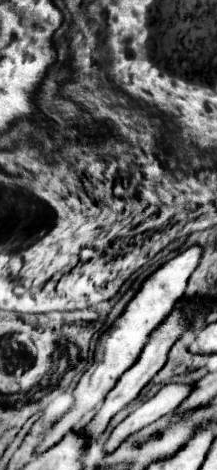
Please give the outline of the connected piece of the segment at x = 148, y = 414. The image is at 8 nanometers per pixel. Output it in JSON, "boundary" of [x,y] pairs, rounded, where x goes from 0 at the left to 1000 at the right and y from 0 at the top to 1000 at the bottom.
{"boundary":[[[765,817],[747,830],[728,830],[719,843],[700,843],[691,851],[645,860],[590,889],[571,889],[516,915],[507,932],[479,945],[479,966],[516,966],[525,957],[553,953],[553,945],[590,928],[627,923],[636,915],[673,911],[682,902],[700,902],[728,889],[793,877],[793,868],[811,868],[811,860],[829,860],[829,851],[848,851],[848,843],[866,843],[866,826],[876,826],[876,817]]]}

